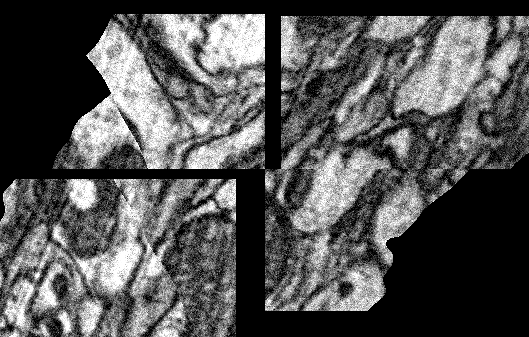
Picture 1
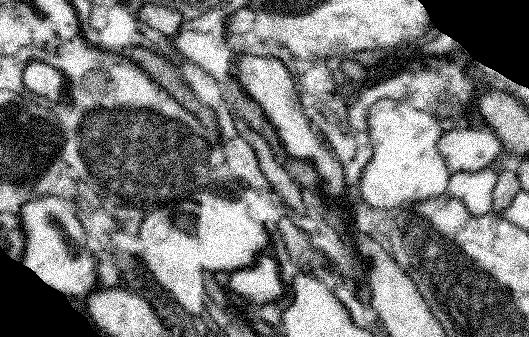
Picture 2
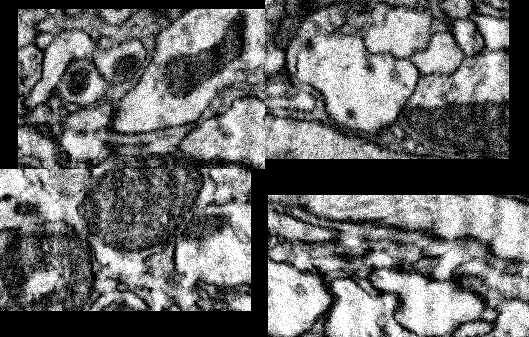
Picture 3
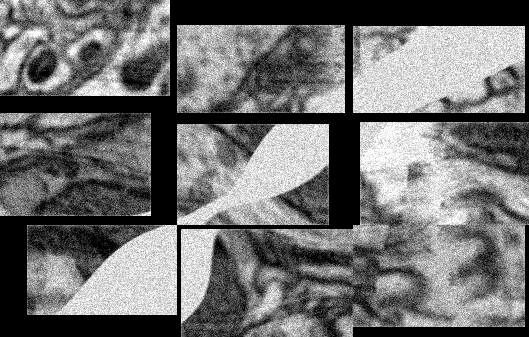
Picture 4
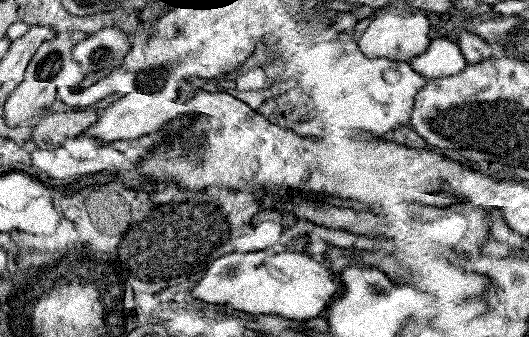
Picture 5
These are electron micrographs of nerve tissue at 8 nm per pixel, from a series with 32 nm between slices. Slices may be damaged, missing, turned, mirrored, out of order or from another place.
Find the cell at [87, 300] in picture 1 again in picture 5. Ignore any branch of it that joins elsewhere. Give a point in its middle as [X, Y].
[53, 129]

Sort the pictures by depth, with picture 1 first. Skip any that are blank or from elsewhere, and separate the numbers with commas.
1, 2, 3, 4, 5

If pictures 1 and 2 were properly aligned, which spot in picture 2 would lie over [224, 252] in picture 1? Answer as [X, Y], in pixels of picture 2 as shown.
[179, 176]

